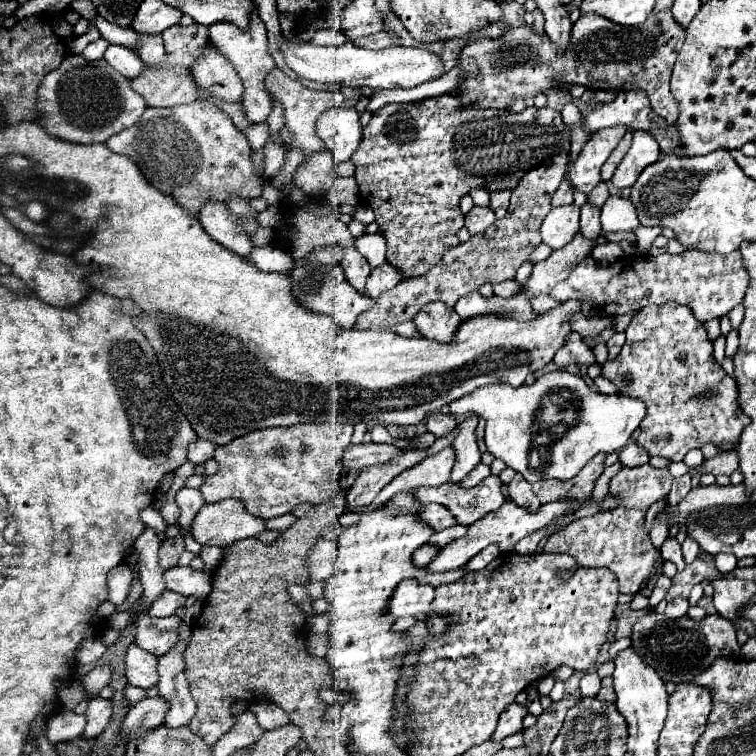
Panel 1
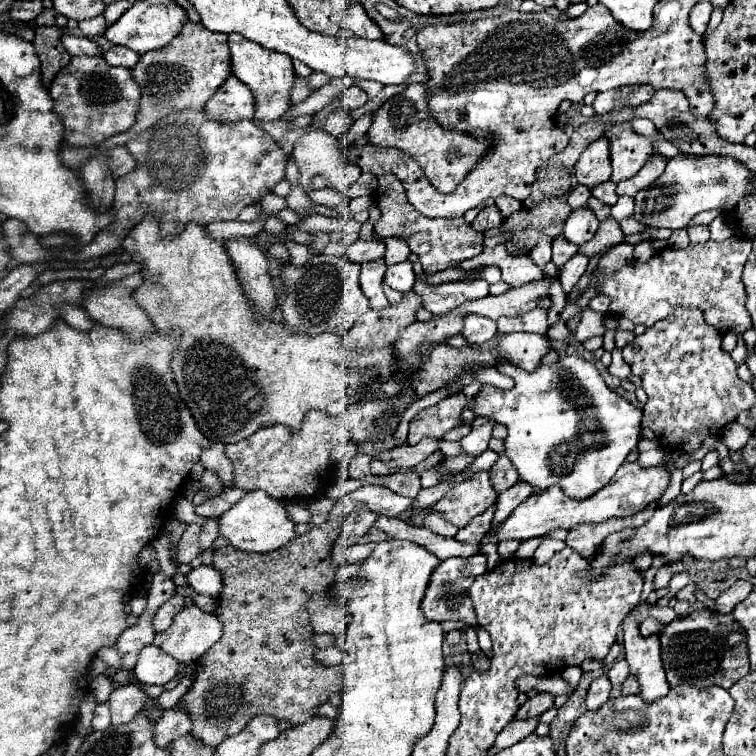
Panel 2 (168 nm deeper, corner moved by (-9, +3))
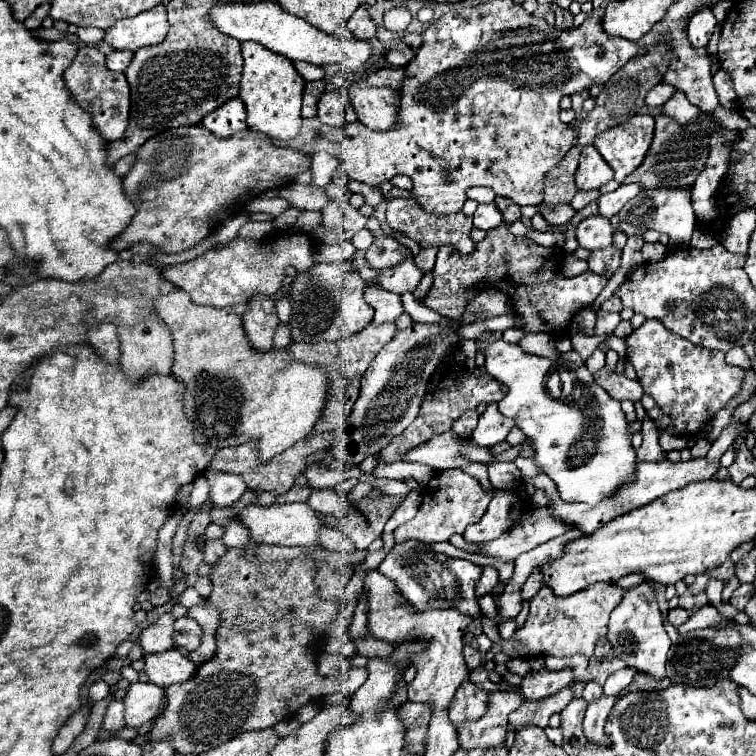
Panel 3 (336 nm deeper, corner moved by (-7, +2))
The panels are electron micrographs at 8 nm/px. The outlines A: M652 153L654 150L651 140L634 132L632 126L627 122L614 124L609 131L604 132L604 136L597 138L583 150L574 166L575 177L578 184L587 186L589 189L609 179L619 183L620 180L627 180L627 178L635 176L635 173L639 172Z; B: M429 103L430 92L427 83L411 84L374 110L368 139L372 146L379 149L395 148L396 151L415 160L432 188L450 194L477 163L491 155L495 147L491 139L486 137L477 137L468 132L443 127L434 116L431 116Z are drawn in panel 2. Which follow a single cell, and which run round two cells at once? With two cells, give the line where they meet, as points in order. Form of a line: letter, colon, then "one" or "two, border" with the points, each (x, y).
A: two, border (604, 136), (609, 141), (610, 178)
B: one

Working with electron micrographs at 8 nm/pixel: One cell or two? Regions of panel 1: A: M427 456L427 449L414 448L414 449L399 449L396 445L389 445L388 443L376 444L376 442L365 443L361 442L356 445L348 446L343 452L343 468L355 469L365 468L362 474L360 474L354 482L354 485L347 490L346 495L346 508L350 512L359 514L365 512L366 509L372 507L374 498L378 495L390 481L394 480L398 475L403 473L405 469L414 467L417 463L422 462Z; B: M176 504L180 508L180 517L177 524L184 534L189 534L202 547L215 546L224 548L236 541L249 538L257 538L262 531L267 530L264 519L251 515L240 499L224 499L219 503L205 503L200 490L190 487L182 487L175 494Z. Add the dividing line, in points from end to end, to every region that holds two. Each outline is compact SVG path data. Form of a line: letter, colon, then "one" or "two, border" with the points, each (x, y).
A: two, border (401, 452), (385, 463), (374, 464), (365, 468)
B: two, border (205, 503), (190, 523), (189, 534)

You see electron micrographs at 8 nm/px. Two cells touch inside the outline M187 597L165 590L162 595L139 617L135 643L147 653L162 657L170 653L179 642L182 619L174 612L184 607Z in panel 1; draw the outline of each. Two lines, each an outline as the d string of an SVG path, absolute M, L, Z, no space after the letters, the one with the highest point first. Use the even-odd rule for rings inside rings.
M165 590L162 595L147 610L148 614L156 618L171 617L179 607L184 607L187 597L175 593L174 591Z
M145 612L135 626L136 645L155 657L162 657L177 646L182 619L176 615L156 618Z

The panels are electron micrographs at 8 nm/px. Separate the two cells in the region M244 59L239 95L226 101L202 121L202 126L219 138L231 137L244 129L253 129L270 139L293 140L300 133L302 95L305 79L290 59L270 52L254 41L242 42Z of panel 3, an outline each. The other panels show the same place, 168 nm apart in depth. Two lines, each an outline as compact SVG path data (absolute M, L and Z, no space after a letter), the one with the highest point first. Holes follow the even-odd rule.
M254 41L242 42L242 54L244 59L243 74L241 77L239 98L243 100L246 110L246 123L248 129L263 133L270 139L283 141L293 140L300 133L302 118L302 95L304 93L305 79L295 70L290 59L270 52Z
M239 96L226 101L202 121L202 126L219 138L231 137L247 129L246 110Z

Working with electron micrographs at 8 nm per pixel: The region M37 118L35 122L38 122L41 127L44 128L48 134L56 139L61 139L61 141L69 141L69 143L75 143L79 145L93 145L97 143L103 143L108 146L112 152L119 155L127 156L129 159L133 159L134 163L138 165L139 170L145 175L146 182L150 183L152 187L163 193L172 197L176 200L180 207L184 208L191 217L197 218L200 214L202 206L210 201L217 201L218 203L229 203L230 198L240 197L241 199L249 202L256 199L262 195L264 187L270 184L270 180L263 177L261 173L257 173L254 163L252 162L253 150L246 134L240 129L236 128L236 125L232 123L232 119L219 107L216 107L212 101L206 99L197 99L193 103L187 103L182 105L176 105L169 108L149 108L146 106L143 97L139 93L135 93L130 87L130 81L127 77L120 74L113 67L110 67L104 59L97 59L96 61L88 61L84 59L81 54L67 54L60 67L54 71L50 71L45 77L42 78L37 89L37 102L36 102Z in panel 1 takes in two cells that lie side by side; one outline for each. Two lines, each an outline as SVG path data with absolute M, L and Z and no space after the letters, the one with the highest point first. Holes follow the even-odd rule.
M67 54L60 67L42 78L37 89L37 118L48 134L79 145L106 144L117 133L133 127L146 111L146 102L130 87L127 77L104 59L88 61L81 54Z
M197 99L193 103L169 108L146 108L141 119L130 127L113 135L106 142L112 152L133 159L152 187L172 197L191 217L197 218L202 206L210 201L229 203L230 198L240 197L249 202L262 195L270 180L257 173L252 162L253 150L246 134L232 123L232 119L212 101Z

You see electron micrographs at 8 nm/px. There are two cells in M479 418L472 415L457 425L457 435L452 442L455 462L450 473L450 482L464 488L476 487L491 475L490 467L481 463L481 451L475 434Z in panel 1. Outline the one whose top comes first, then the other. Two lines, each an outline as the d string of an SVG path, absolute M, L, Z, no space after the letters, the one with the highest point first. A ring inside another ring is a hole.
M472 415L457 425L458 434L451 445L455 462L450 473L450 482L461 484L462 478L470 474L470 471L481 462L481 451L475 434L478 422L478 416Z
M479 463L474 470L470 471L465 478L462 478L461 486L464 488L476 487L479 483L482 483L484 479L487 479L491 475L490 467L484 463Z

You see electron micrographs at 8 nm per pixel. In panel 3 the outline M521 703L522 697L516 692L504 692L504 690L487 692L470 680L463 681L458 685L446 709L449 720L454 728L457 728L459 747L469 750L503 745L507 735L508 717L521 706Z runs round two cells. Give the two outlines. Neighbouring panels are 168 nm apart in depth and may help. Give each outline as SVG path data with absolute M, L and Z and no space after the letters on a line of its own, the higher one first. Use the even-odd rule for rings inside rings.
M465 680L458 685L458 689L446 709L454 728L460 728L463 724L470 724L470 722L484 717L485 711L488 709L488 699L489 692L480 689L470 680Z
M489 692L488 709L484 717L457 728L459 747L469 750L503 745L508 717L521 703L522 697L516 692Z

